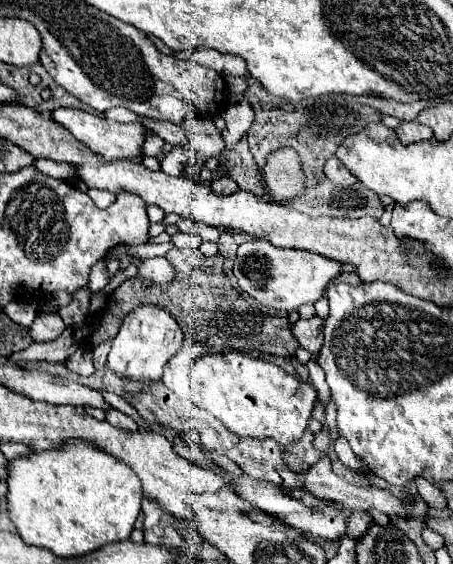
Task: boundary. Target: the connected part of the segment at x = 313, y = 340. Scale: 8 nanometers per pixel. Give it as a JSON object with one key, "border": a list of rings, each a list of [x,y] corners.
{"border":[[[319,315],[311,319],[299,319],[293,325],[293,335],[301,347],[309,349],[311,353],[317,353],[323,345],[323,325],[325,325],[325,319],[321,319]]]}

